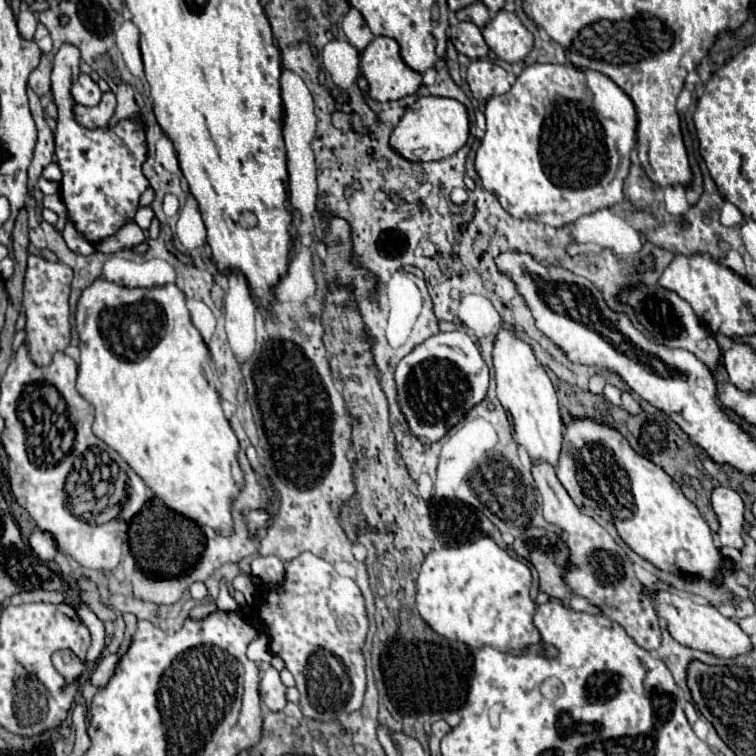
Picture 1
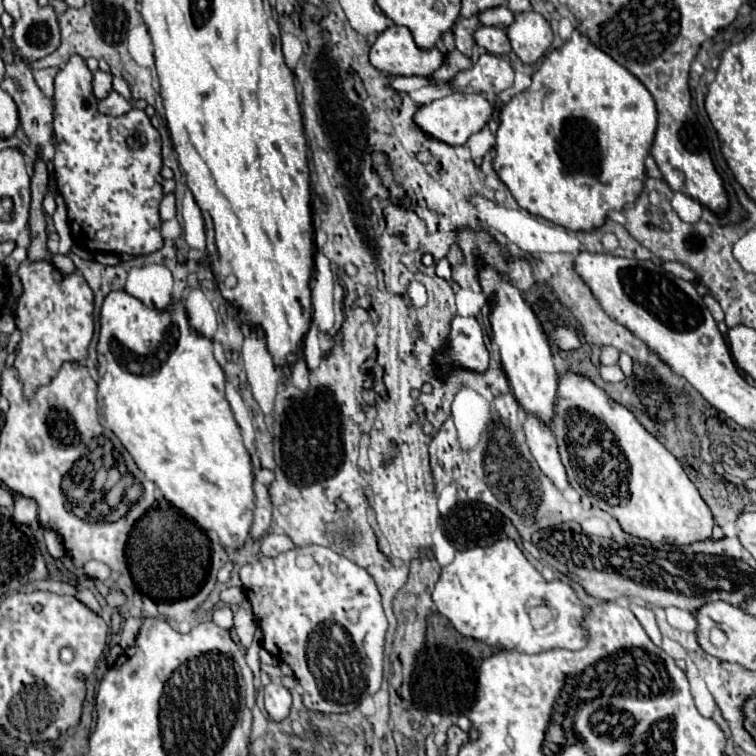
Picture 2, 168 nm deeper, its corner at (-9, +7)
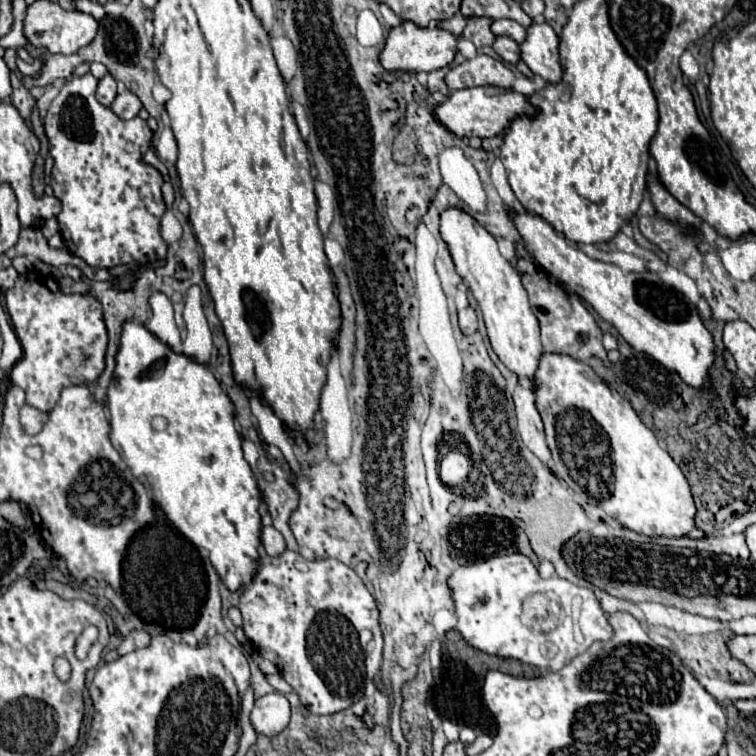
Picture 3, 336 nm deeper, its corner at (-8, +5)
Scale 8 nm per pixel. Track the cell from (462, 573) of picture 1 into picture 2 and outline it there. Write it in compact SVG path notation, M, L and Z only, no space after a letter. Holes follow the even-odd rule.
M498 540L486 548L476 546L464 552L456 552L452 564L440 567L440 580L436 582L432 598L440 614L446 616L462 636L480 640L494 648L518 650L524 654L540 654L554 648L580 650L584 644L588 644L588 632L582 628L588 606L576 596L570 584L562 580L546 582L542 574L518 550L514 540Z

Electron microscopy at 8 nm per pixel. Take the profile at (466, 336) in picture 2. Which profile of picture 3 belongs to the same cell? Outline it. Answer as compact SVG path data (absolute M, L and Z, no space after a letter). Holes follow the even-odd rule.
M465 308L465 310L459 310L459 328L465 336L473 334L477 330L477 316L475 316L475 310L473 308Z

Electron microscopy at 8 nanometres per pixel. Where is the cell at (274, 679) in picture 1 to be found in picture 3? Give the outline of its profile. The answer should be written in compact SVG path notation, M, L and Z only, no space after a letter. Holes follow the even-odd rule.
M279 692L257 698L251 724L259 734L277 736L289 724L289 700Z

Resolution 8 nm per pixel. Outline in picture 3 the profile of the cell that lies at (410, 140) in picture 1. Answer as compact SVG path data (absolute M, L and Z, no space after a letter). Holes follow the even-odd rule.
M481 86L481 88L467 88L457 90L451 96L447 96L445 102L441 102L435 108L435 120L443 124L449 132L453 132L457 138L491 138L499 136L511 122L511 118L519 114L533 114L531 106L527 106L527 96L517 94L513 90L497 88L497 86Z

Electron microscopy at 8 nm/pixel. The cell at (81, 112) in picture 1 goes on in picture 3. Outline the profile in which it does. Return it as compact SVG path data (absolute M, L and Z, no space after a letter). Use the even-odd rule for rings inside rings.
M123 90L121 94L117 94L115 102L113 102L109 108L111 108L119 118L129 120L129 118L135 118L135 116L137 116L137 112L141 110L141 102L139 102L139 98L137 98L133 92Z

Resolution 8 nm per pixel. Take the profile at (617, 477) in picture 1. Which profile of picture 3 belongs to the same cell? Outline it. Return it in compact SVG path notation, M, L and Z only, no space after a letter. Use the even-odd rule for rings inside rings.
M543 354L535 376L535 388L535 402L545 424L545 438L553 454L555 472L569 488L637 534L681 538L695 530L697 508L681 468L673 462L669 452L659 446L655 434L639 420L631 404L617 390L609 388L591 366L565 354Z

